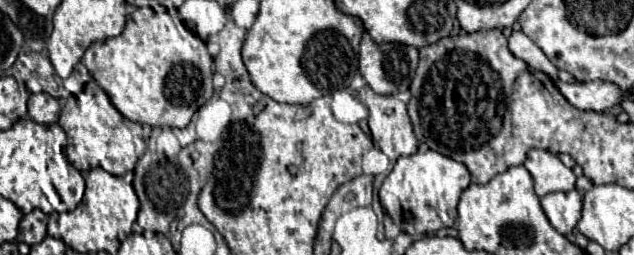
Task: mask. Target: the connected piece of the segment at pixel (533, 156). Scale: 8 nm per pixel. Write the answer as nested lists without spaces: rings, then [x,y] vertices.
[[[532,148],[524,160],[528,172],[534,178],[534,190],[538,196],[550,192],[570,192],[574,188],[576,176],[570,168],[566,168],[560,158],[548,150]]]

